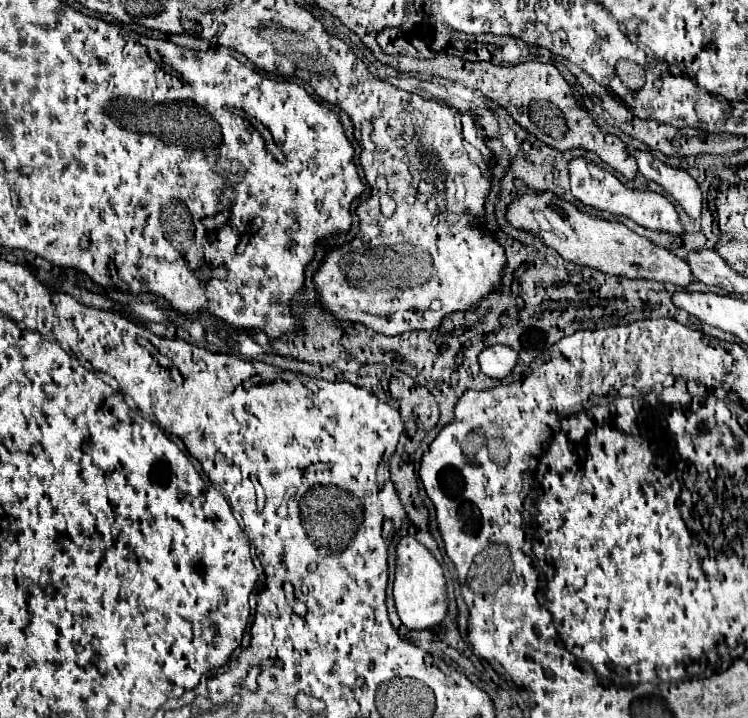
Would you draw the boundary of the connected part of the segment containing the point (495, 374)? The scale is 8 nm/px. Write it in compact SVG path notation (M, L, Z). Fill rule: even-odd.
M502 344L484 348L480 352L480 356L478 356L480 370L486 376L490 376L490 378L504 378L504 376L508 376L510 370L516 366L516 360L518 360L518 354L512 348L502 346Z

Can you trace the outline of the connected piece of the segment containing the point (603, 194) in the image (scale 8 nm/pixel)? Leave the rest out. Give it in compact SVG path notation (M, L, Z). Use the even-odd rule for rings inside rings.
M572 158L568 164L570 170L570 190L576 200L580 200L586 206L594 206L598 210L606 210L612 214L622 214L634 220L636 224L650 228L650 230L660 230L660 232L670 232L670 234L682 234L682 226L678 220L678 214L668 198L656 192L644 192L644 190L632 190L626 188L616 176L612 176L608 170L600 168L594 162L588 162L586 158Z

